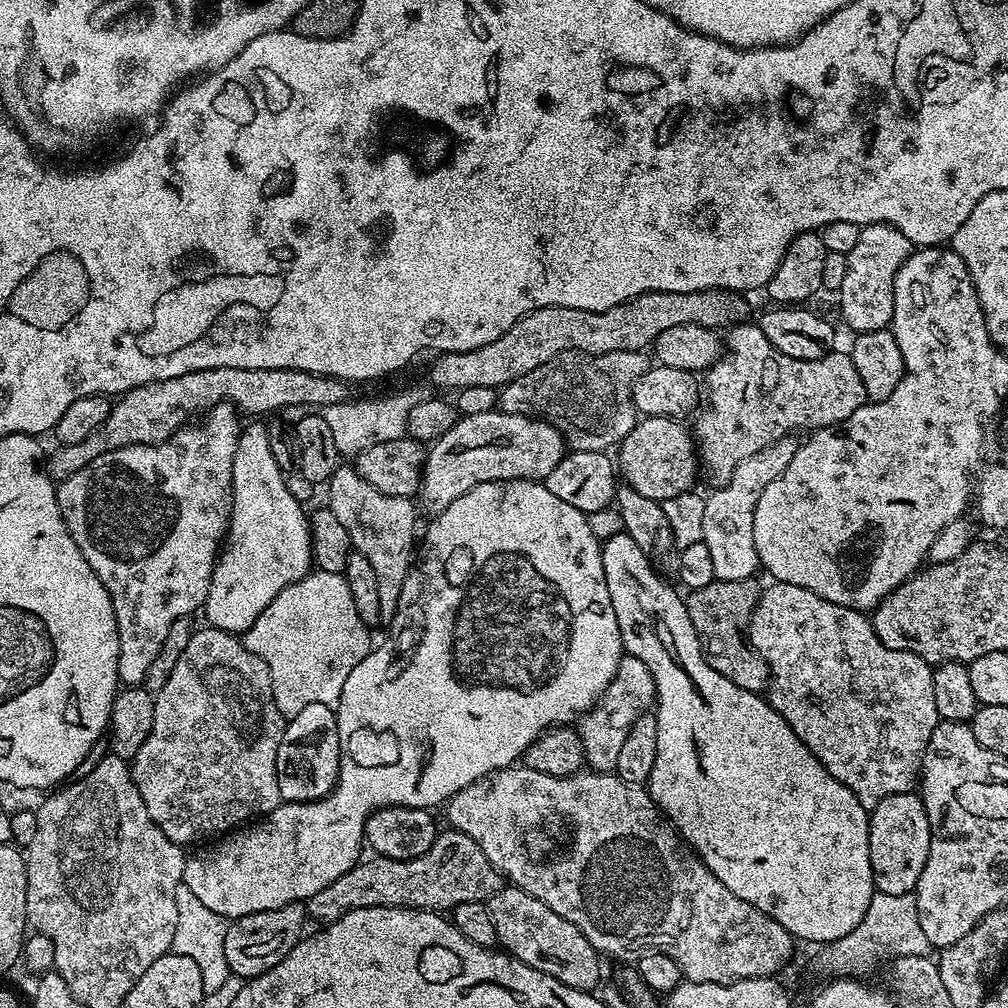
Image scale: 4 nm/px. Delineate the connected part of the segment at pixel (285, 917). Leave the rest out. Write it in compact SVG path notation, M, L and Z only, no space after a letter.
M303 903L278 906L278 910L262 910L258 914L246 914L231 921L226 930L226 962L233 977L260 976L270 966L278 966L290 950L305 935L306 908Z

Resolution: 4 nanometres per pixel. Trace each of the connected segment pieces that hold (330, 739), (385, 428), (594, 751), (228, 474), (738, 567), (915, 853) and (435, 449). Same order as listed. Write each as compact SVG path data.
M310 702L298 714L287 717L282 742L278 742L276 773L281 801L289 804L320 800L332 793L340 773L338 722L333 705Z
M392 392L389 396L372 396L369 400L348 398L343 403L323 409L323 416L330 426L330 435L338 445L341 457L355 458L360 452L378 446L378 442L405 439L408 427L406 418L418 399L417 393Z
M625 655L607 690L600 695L594 707L585 712L578 721L585 765L593 772L615 773L618 754L622 754L626 734L630 734L637 718L645 715L655 702L656 683L646 662Z
M231 402L211 405L199 419L179 428L166 442L122 446L118 450L94 458L94 462L82 466L82 470L78 470L78 474L70 474L70 478L59 481L56 490L58 510L70 530L82 558L86 558L86 562L90 562L90 570L94 570L94 574L98 574L102 586L106 586L106 590L112 596L114 618L118 622L118 654L120 655L118 658L118 678L121 685L143 685L146 670L150 670L150 665L154 662L154 657L158 655L158 650L162 650L162 641L165 640L166 633L170 631L170 626L174 626L174 622L178 622L178 618L192 616L195 613L195 608L197 611L204 607L204 599L210 590L212 571L216 565L218 553L221 551L222 541L228 531L228 520L232 516L234 507L234 469L236 467L234 452L238 446L242 427L242 420L239 418L241 419L238 415L238 409Z
M795 435L784 436L778 442L758 450L758 454L750 454L750 458L742 458L738 466L734 466L734 474L726 483L713 487L705 499L705 514L702 521L704 545L710 550L714 562L714 574L718 580L751 580L760 568L758 550L754 550L754 510L758 506L758 498L762 498L762 490L774 482L790 466L790 458L794 458L798 447Z
M915 791L902 794L890 794L890 798L882 798L878 806L870 809L868 817L870 830L870 870L875 891L882 894L906 895L915 893L918 878L922 878L922 870L926 870L926 858L930 858L930 818L926 818L926 806Z
M499 410L460 416L456 425L427 449L418 496L424 499L429 513L435 514L479 484L505 480L543 482L565 451L563 434L545 420Z

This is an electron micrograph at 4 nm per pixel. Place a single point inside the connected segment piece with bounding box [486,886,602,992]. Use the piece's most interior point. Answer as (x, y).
(526, 929)

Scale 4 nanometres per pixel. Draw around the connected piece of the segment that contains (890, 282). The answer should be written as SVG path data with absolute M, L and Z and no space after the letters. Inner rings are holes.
M865 224L857 232L860 233L856 236L856 245L846 252L848 257L846 278L842 278L842 286L838 293L840 312L844 315L845 322L852 327L853 333L873 332L891 325L894 314L894 278L906 262L906 258L912 255L914 246L906 238L906 234L902 234L889 224Z

